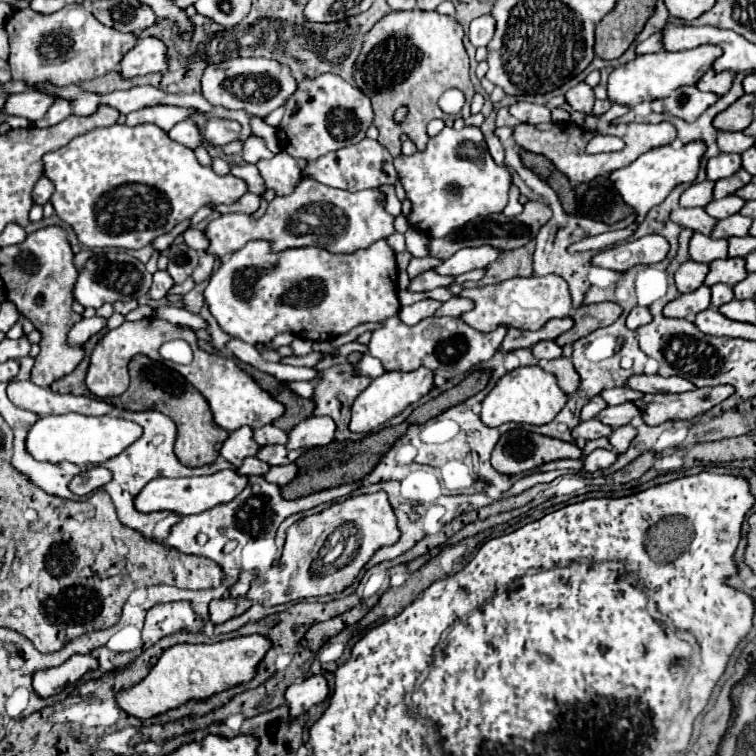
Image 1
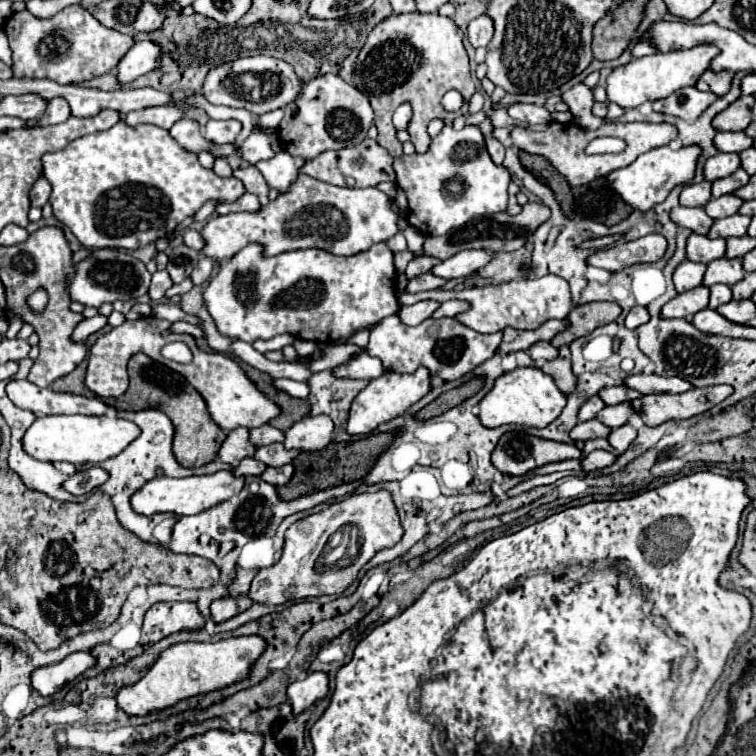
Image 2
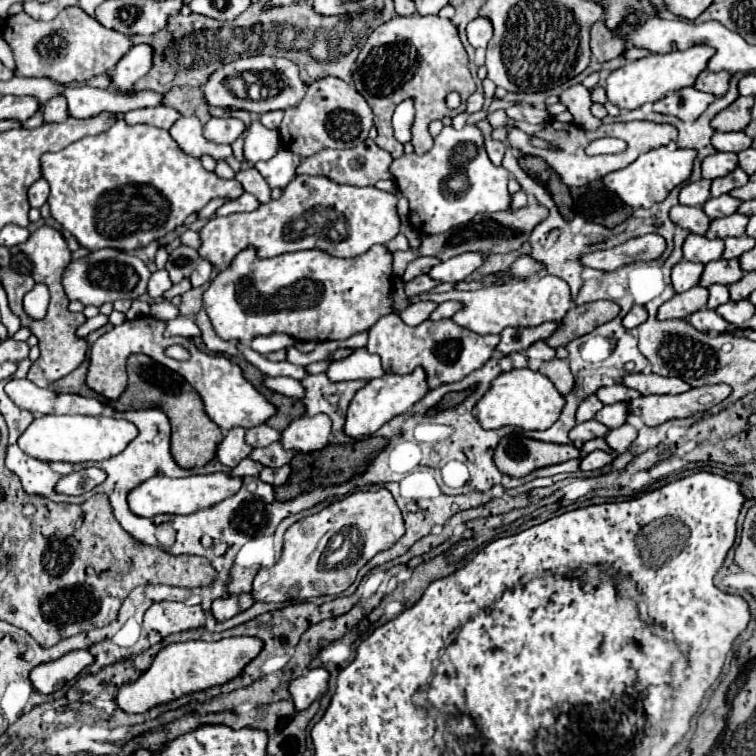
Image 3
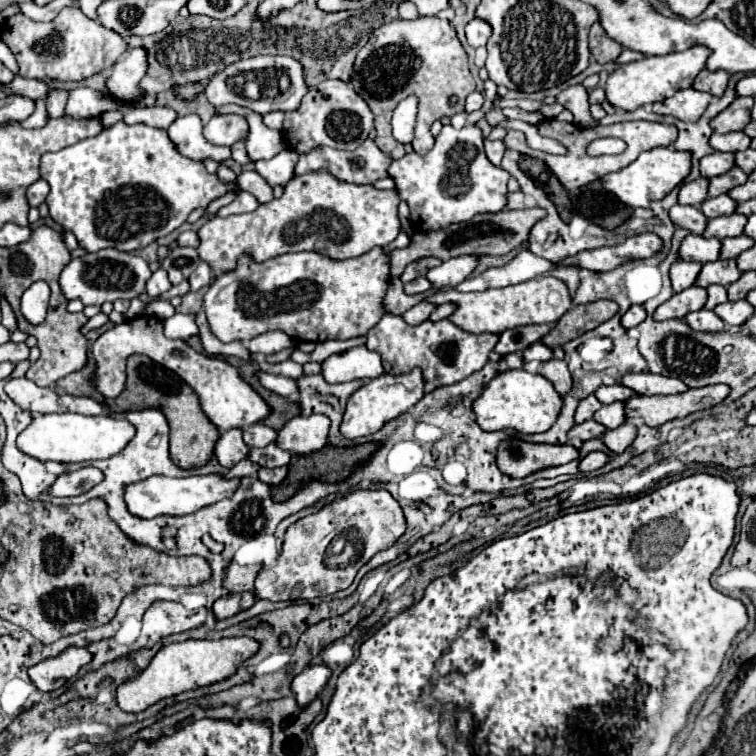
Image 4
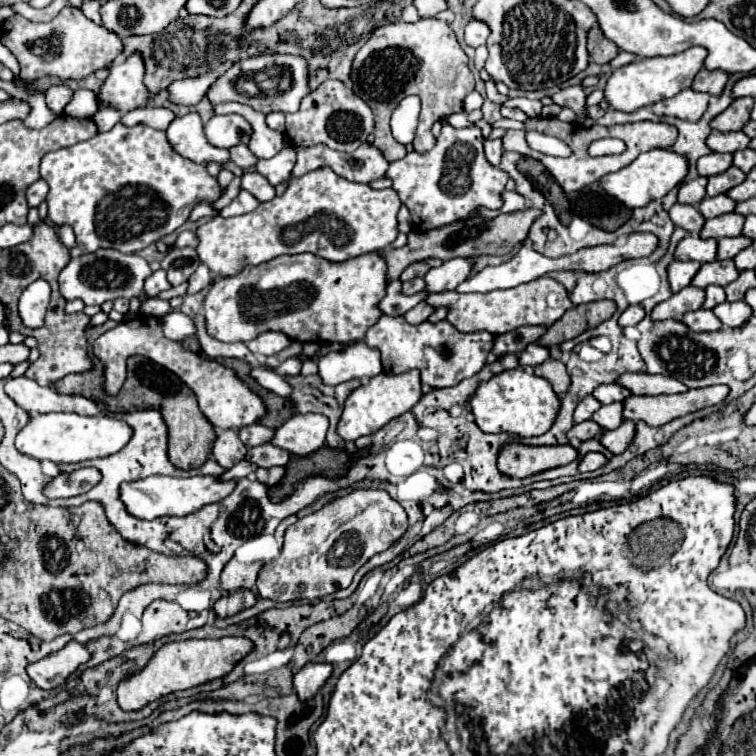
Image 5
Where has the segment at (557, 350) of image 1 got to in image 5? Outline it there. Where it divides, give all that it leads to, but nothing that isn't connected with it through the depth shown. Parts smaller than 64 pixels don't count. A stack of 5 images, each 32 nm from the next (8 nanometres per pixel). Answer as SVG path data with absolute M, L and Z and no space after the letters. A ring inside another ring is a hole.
M530 344L522 354L520 354L520 364L522 366L532 366L532 364L542 364L544 360L550 358L550 350L542 348L540 344Z

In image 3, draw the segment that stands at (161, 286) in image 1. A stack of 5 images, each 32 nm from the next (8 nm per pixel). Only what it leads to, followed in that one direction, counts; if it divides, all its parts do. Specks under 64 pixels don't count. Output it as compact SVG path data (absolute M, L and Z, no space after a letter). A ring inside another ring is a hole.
M156 270L150 278L150 286L156 286L156 300L160 300L162 294L172 286L172 280L166 270Z

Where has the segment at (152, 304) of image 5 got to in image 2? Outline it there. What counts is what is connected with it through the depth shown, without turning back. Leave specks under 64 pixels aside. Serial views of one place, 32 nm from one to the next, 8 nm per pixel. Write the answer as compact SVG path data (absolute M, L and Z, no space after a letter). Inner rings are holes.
M158 304L152 308L152 314L156 318L162 318L162 320L168 320L168 322L188 322L188 324L194 324L194 326L200 326L200 318L198 316L192 316L192 314L186 314L180 306L174 306L174 304Z

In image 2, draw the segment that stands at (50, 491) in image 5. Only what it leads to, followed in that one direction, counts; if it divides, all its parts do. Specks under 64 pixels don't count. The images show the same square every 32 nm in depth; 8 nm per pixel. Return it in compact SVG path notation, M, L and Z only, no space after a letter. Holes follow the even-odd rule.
M88 468L88 470L80 470L74 476L70 476L64 484L64 488L70 494L88 494L92 490L96 490L98 486L102 486L106 480L110 478L110 474L104 468Z

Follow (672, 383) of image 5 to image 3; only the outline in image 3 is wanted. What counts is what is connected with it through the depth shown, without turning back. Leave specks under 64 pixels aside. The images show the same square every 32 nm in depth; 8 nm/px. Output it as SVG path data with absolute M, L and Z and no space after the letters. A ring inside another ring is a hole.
M626 374L624 386L638 390L640 394L682 394L692 386L680 378L666 378L658 374Z

